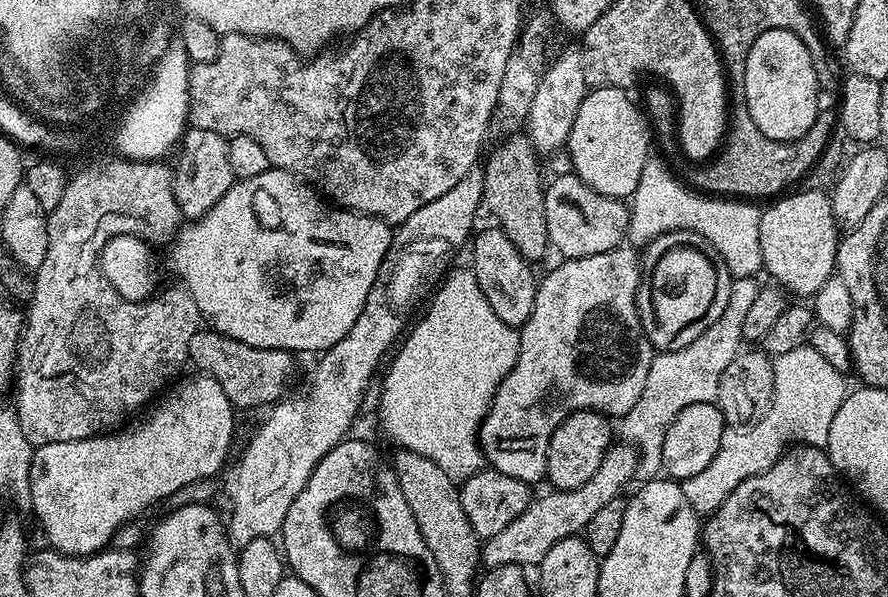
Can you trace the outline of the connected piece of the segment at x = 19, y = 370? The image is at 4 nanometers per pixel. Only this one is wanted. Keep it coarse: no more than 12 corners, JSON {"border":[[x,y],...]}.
{"border":[[108,154],[47,213],[16,357],[26,442],[99,436],[189,363],[191,294],[127,300],[112,237],[181,222]]}

